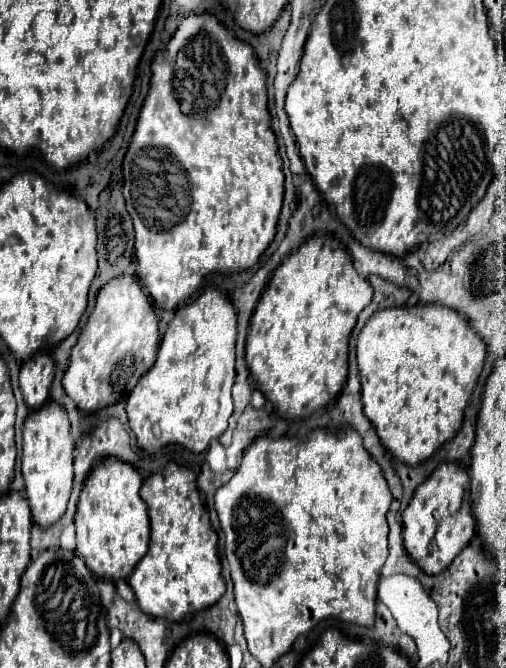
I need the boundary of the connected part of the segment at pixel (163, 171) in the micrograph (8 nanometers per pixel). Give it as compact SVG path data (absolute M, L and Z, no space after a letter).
M188 15L184 17L182 25L170 39L164 51L160 51L152 63L152 81L150 93L142 105L136 131L132 135L132 143L124 157L124 197L128 205L128 213L134 221L136 231L136 259L138 259L138 279L146 287L148 295L152 297L154 305L166 311L174 311L180 303L190 299L198 289L200 281L208 273L240 273L252 267L268 243L276 235L276 223L282 209L284 197L284 173L282 161L278 157L276 135L270 127L270 113L268 113L268 97L266 97L266 73L258 67L254 59L254 51L238 41L234 33L226 31L212 15Z

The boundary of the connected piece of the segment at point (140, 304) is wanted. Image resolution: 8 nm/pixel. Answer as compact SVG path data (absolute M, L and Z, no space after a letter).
M122 275L100 289L96 307L72 349L62 385L80 411L92 413L126 399L140 377L150 371L160 345L158 317L142 285L132 275Z

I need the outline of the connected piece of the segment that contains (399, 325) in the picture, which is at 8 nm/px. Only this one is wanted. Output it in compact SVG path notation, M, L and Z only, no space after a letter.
M418 303L414 307L394 307L374 313L358 337L358 367L364 413L376 427L382 445L406 465L414 467L426 461L460 431L464 409L472 399L484 361L486 343L470 323L450 307Z

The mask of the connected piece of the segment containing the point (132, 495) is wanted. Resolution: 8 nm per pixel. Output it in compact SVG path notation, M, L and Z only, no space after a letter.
M104 459L98 469L92 469L78 499L76 509L76 553L82 555L86 567L108 581L126 581L138 561L148 551L150 521L146 503L140 497L142 477L138 471L118 459Z

